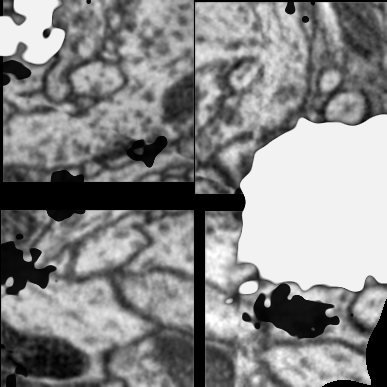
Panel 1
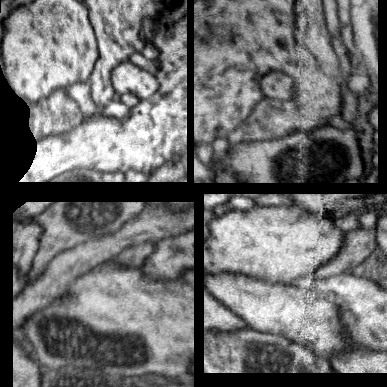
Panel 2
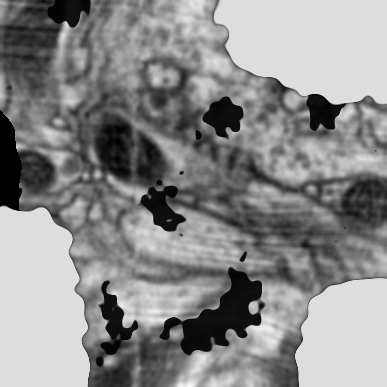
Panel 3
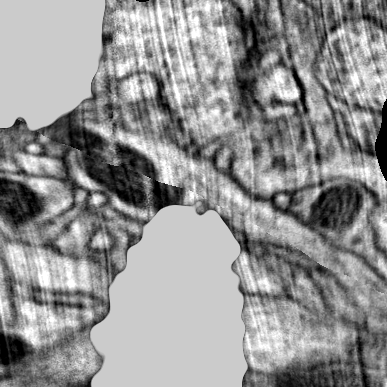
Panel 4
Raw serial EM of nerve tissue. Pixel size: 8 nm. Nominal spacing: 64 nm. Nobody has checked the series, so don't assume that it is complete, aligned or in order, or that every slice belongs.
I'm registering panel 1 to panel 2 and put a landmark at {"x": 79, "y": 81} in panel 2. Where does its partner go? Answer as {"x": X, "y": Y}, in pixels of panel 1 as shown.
{"x": 31, "y": 88}

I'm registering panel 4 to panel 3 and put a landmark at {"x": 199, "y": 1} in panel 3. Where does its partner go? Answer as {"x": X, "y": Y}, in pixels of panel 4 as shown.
{"x": 163, "y": 13}

